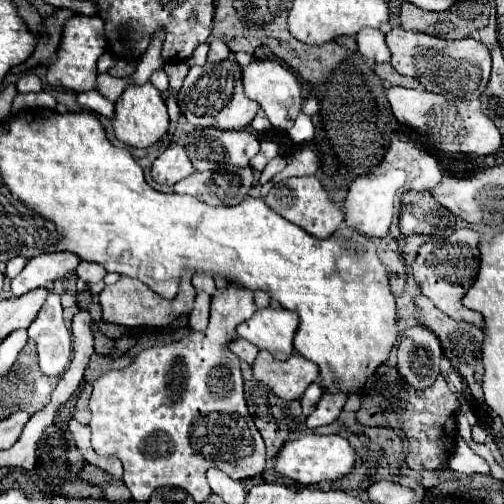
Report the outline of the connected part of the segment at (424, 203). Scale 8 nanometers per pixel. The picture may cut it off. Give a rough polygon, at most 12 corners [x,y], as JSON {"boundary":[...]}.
{"boundary":[[404,192],[404,236],[448,236],[456,216],[430,192]]}

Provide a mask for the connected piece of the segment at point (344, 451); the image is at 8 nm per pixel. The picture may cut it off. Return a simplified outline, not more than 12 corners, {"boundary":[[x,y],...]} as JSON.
{"boundary":[[342,436],[286,442],[274,470],[300,484],[346,476],[356,464]]}

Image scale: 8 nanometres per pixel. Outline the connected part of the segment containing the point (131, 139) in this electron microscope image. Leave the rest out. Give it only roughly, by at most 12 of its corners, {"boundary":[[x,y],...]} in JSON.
{"boundary":[[152,82],[128,86],[114,110],[114,136],[156,144],[168,112]]}

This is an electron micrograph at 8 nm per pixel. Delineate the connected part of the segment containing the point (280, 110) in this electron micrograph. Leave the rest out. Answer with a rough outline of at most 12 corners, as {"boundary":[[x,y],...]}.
{"boundary":[[280,60],[242,66],[244,94],[290,130],[302,84]]}

